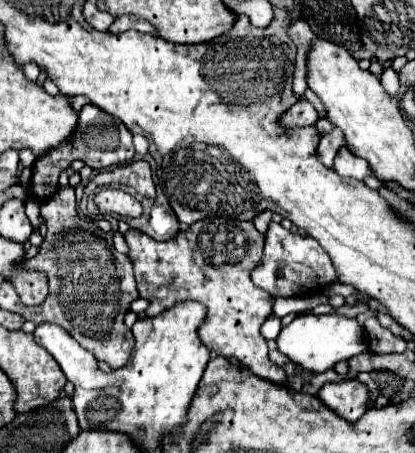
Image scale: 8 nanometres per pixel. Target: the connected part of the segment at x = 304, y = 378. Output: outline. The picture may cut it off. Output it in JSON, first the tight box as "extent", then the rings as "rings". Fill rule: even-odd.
{"extent":[270,349,344,395],"rings":[[[278,349],[276,351],[270,351],[270,359],[282,367],[286,373],[288,373],[288,381],[290,381],[290,389],[298,391],[298,393],[310,393],[310,395],[316,395],[318,389],[326,383],[326,381],[338,381],[338,377],[344,377],[344,375],[338,375],[334,369],[328,369],[324,373],[312,373],[312,371],[306,371],[302,367],[298,367],[296,363],[292,363],[286,355],[282,355]]]}

